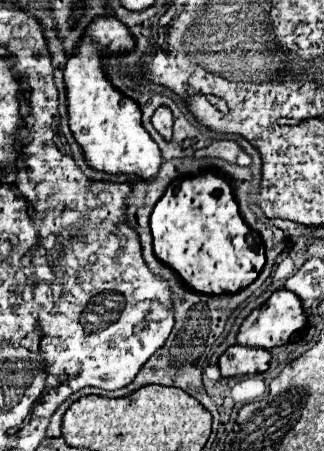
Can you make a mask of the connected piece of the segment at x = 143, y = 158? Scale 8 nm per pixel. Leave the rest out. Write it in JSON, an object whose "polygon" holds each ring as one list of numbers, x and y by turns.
{"polygon":[[102,16,96,18,88,28,86,34,80,42,80,46,76,48,76,54,68,58,66,70,64,70,64,86,66,86,66,104,68,104,68,126,74,134,74,140,80,144,86,164,98,172,106,172,106,174,134,174,142,180,154,180,154,176,160,170,162,164,162,156,160,156,160,148,154,144,154,140,150,138,150,134,142,128,140,122,140,108,134,100,122,96,106,78,106,72,102,70,102,50,108,48,110,52,118,52,118,50,132,50,134,48,134,38,130,36,128,28,114,16]]}

